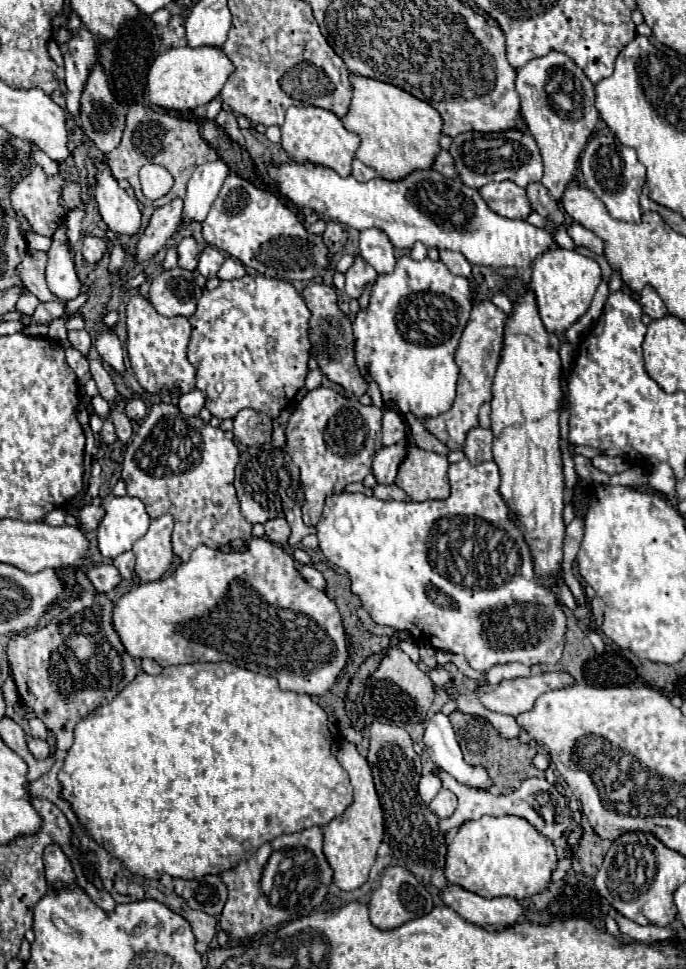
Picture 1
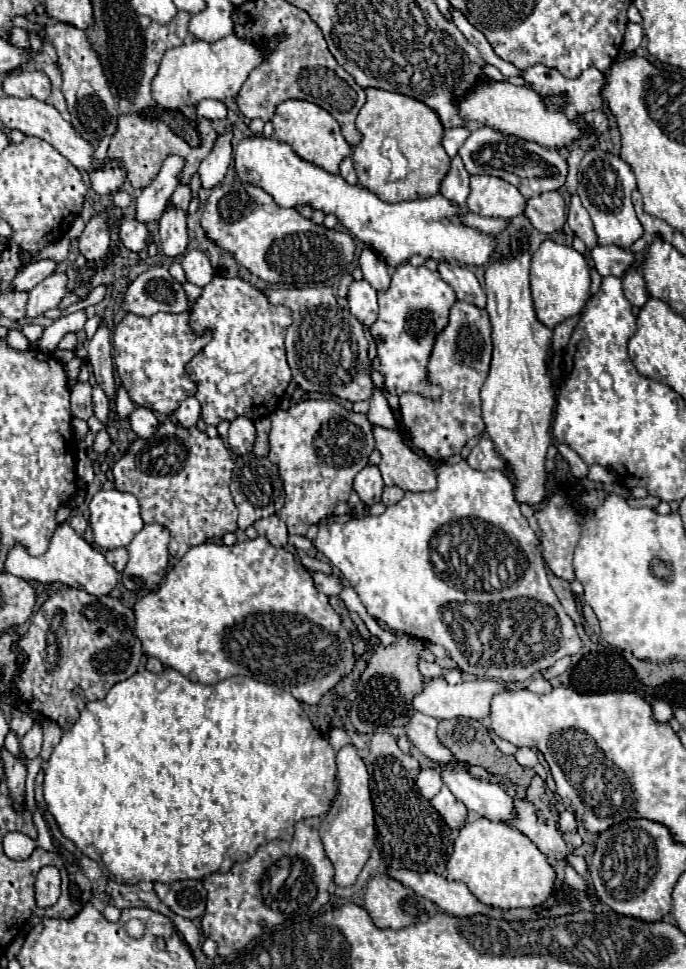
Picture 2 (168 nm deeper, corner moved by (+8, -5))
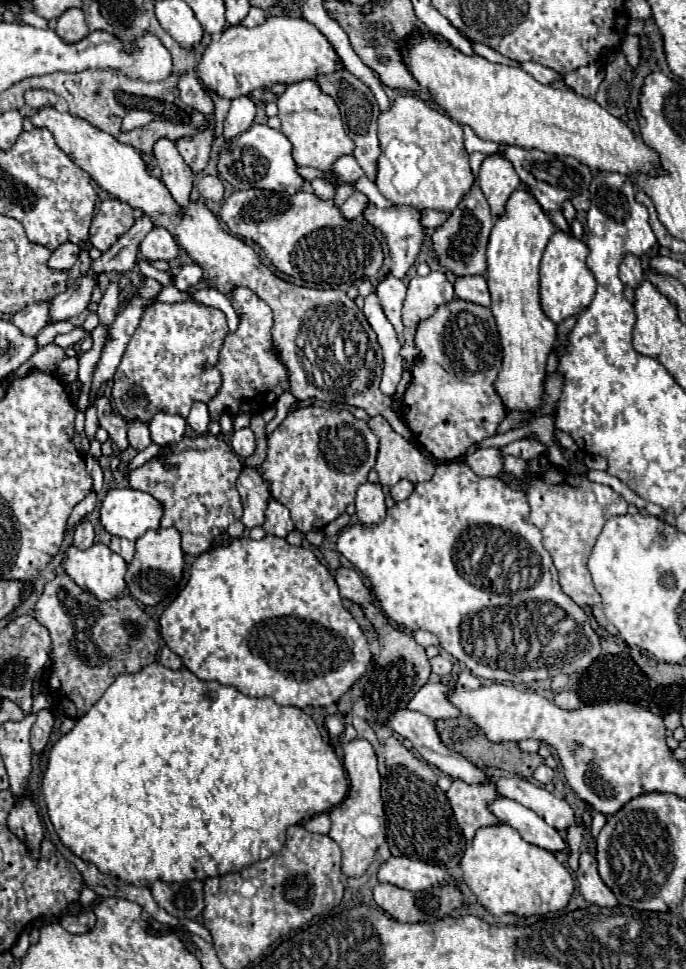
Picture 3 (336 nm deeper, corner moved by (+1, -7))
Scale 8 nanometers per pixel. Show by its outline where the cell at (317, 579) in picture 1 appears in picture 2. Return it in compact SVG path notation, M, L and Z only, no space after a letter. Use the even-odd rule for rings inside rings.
M313 572L313 580L319 592L327 596L339 596L343 590L343 580L337 574L323 574L323 572Z

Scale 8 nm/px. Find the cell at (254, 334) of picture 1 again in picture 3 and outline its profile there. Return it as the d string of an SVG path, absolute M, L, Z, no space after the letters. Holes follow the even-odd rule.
M232 288L230 302L240 318L240 324L236 332L226 336L216 362L216 368L222 374L222 386L218 394L208 402L212 422L218 422L222 414L262 414L264 410L272 408L280 394L284 394L290 388L288 370L280 362L278 350L272 342L272 308L248 288Z

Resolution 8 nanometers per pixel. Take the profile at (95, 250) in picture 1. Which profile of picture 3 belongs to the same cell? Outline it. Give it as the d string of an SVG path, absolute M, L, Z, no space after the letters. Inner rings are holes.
M108 198L100 204L96 216L92 218L90 244L100 252L106 252L132 224L132 208L116 198Z

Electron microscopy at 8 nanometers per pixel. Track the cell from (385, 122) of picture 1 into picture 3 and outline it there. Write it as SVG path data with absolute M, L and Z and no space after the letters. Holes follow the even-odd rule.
M398 96L386 112L380 112L378 140L382 154L378 158L376 186L392 204L406 204L420 210L432 208L452 212L452 208L456 208L456 204L460 202L460 196L464 196L464 192L468 192L474 182L468 166L468 154L464 150L462 126L416 96ZM394 138L406 144L416 144L418 148L422 148L418 150L420 154L392 156L390 160L384 150Z

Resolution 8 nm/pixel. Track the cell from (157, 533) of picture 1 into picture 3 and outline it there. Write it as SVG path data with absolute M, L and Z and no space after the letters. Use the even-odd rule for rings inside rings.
M176 528L148 530L144 536L136 540L136 556L128 564L126 586L138 602L146 606L156 606L162 600L176 596L182 572L184 572L184 554L180 548L180 532L176 532Z

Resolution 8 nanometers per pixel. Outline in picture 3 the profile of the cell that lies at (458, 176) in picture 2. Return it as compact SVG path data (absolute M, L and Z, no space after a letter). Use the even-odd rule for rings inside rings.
M472 152L470 154L470 168L472 168L472 174L474 174L474 184L462 196L458 208L450 214L448 222L432 234L432 254L454 276L484 274L486 272L486 244L488 244L488 236L490 236L490 230L492 230L492 216L490 216L490 208L488 208L486 198L484 198L484 194L480 190L480 184L478 184L478 170L480 170L480 164L482 164L484 158L486 156L482 152Z

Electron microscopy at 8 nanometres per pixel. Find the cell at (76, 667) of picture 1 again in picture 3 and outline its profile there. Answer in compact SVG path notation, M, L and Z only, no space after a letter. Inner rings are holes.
M64 574L46 584L36 604L36 620L50 632L52 662L46 692L54 706L70 718L82 718L118 676L152 664L160 648L158 624L132 596L98 600Z

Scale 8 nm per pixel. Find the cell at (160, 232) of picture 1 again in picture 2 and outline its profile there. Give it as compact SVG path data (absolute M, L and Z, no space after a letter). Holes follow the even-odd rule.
M181 184L175 192L173 192L173 196L171 196L173 200L173 204L175 206L179 206L179 208L183 208L183 210L187 210L187 206L189 206L189 202L191 202L191 198L193 198L193 194L191 194L191 188L189 186L185 186L185 184Z

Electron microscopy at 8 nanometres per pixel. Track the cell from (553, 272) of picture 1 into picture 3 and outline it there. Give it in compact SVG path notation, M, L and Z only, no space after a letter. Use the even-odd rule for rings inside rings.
M558 230L550 238L544 250L544 256L540 262L540 302L542 302L544 314L554 324L560 324L562 320L570 316L576 316L578 312L588 308L588 304L592 302L592 296L596 292L596 280L586 264L588 252L590 250L582 240L576 240L574 236L562 230Z

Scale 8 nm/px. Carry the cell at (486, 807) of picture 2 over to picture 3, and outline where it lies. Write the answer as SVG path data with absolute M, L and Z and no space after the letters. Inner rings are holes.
M494 798L492 802L488 802L488 810L504 824L518 830L520 836L530 844L546 848L554 854L558 854L566 848L566 844L564 844L562 836L556 832L556 828L548 826L536 812L532 812L530 808L524 808L522 804L514 802L514 800Z

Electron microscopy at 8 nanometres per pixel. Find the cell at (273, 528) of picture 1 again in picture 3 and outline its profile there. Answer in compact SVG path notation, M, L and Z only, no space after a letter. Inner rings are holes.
M272 500L272 504L268 504L266 522L264 522L262 528L266 530L266 534L274 534L274 536L286 538L288 532L294 530L294 524L290 520L288 508L284 508L278 500Z

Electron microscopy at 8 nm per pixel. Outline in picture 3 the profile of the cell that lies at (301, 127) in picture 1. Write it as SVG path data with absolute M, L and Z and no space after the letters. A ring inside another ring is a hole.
M302 80L286 88L278 98L278 118L282 122L282 134L294 146L292 154L298 166L312 166L328 172L340 156L354 152L354 142L344 130L336 102L330 96L324 96L314 80Z

